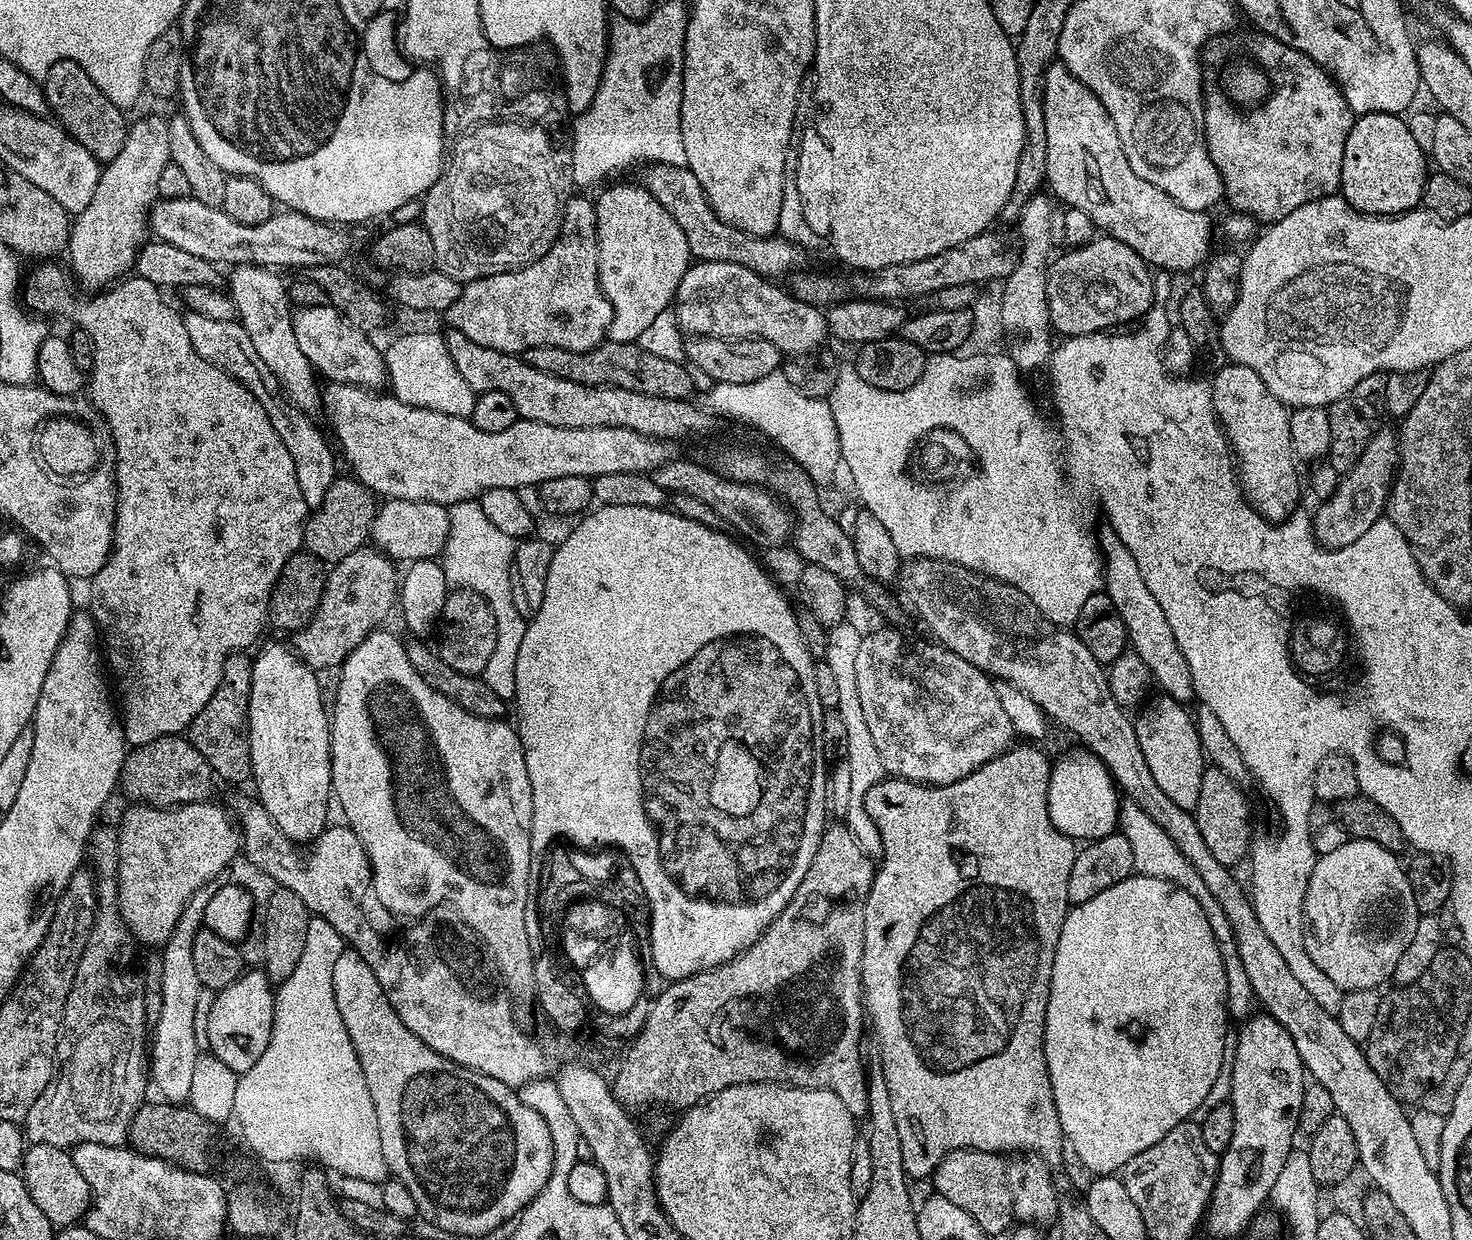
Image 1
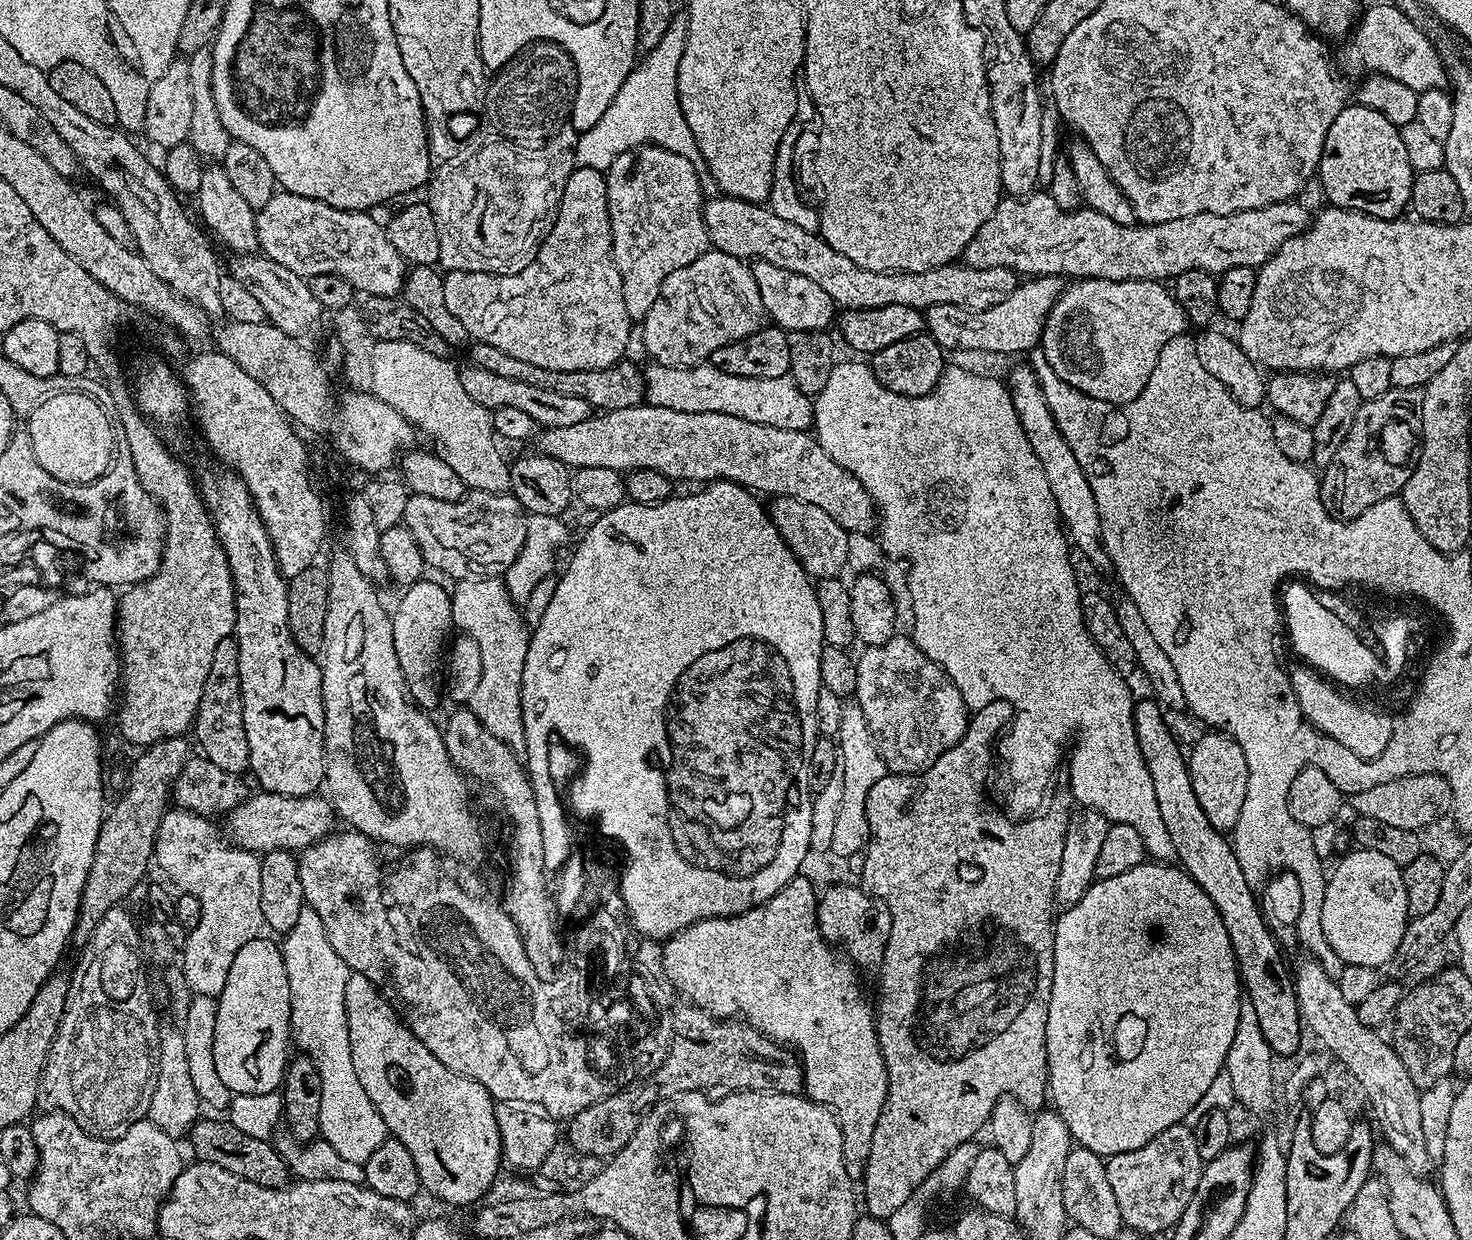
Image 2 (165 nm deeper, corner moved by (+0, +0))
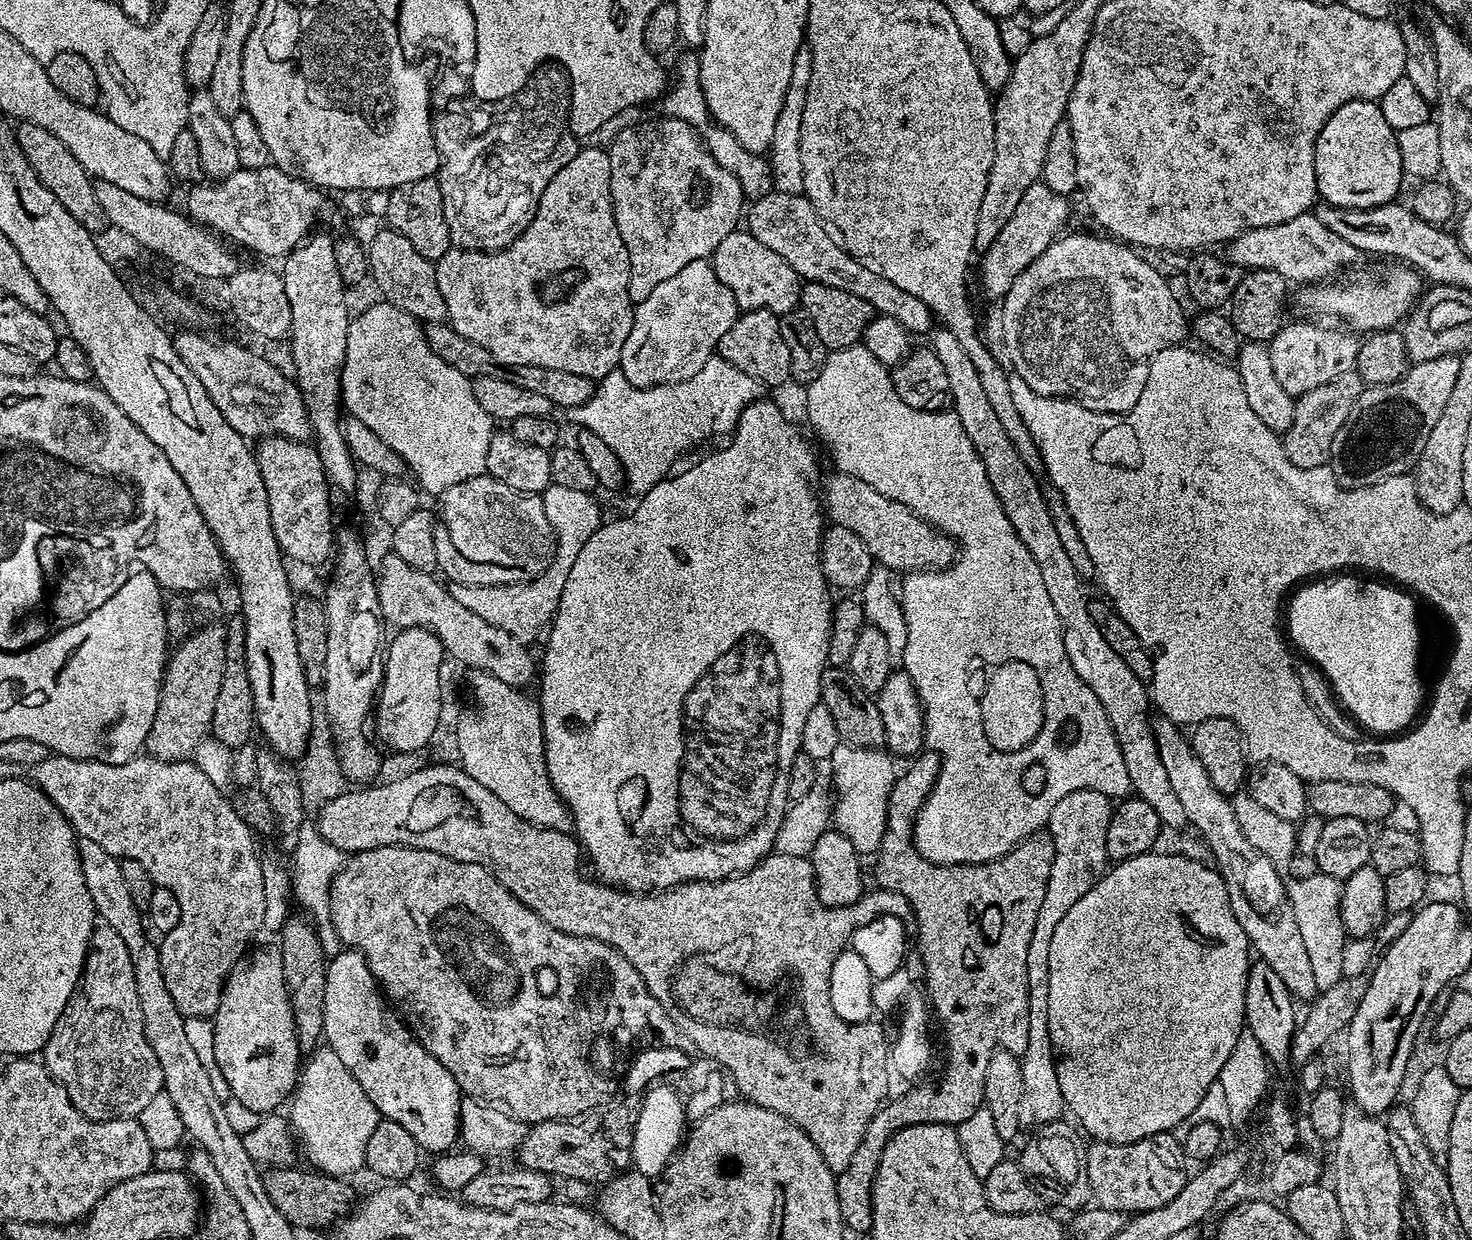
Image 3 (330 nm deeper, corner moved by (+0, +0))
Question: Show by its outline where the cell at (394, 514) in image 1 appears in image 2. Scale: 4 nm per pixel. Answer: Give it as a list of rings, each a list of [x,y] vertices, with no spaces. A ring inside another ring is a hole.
[[[465,491],[464,497],[454,502],[446,502],[442,498],[409,495],[404,510],[403,525],[414,534],[414,542],[418,542],[418,550],[422,550],[422,558],[429,569],[437,568],[440,572],[452,576],[453,581],[471,580],[473,576],[499,577],[518,558],[526,540],[526,522],[529,513],[508,492]]]

